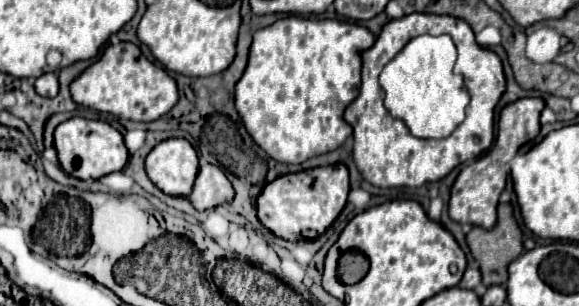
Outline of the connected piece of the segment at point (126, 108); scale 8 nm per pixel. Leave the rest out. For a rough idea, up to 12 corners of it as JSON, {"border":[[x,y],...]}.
{"border":[[108,45],[72,99],[132,121],[178,103],[138,45]]}

